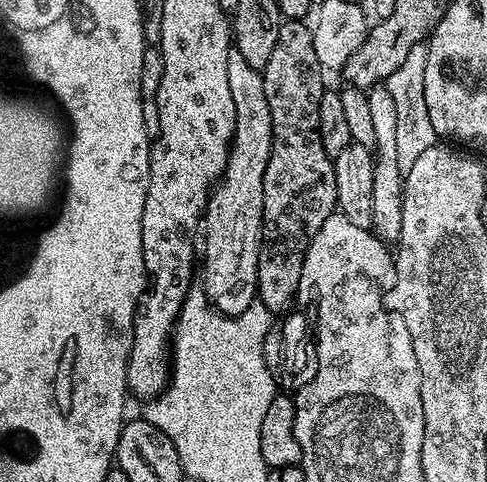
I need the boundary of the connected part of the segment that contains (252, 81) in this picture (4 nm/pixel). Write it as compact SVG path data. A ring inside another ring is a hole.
M232 49L229 53L229 90L233 93L235 132L231 138L231 152L201 220L201 286L215 310L223 315L239 315L257 299L257 261L263 240L263 194L265 193L265 165L269 165L269 153L273 145L273 121L269 113L269 101L265 99L263 73L253 69L241 53Z

